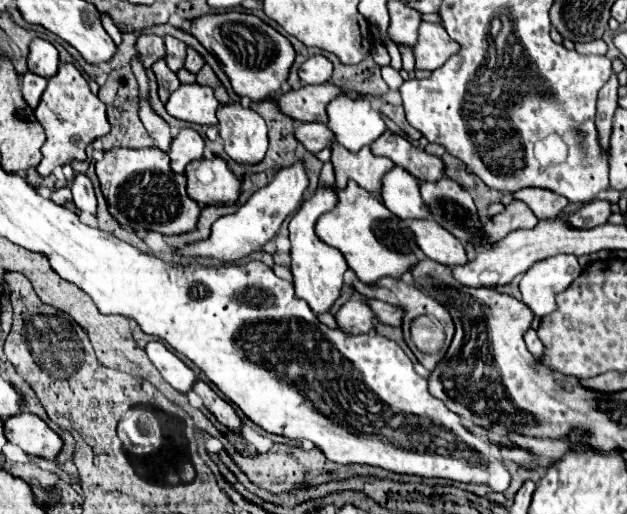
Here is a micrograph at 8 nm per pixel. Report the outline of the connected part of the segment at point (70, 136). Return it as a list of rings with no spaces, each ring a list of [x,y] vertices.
[[[60,64],[58,72],[48,80],[48,86],[36,108],[36,118],[46,130],[42,162],[38,164],[40,176],[48,176],[56,166],[64,166],[66,162],[84,160],[86,146],[110,130],[104,102],[90,92],[86,78],[74,64]]]

